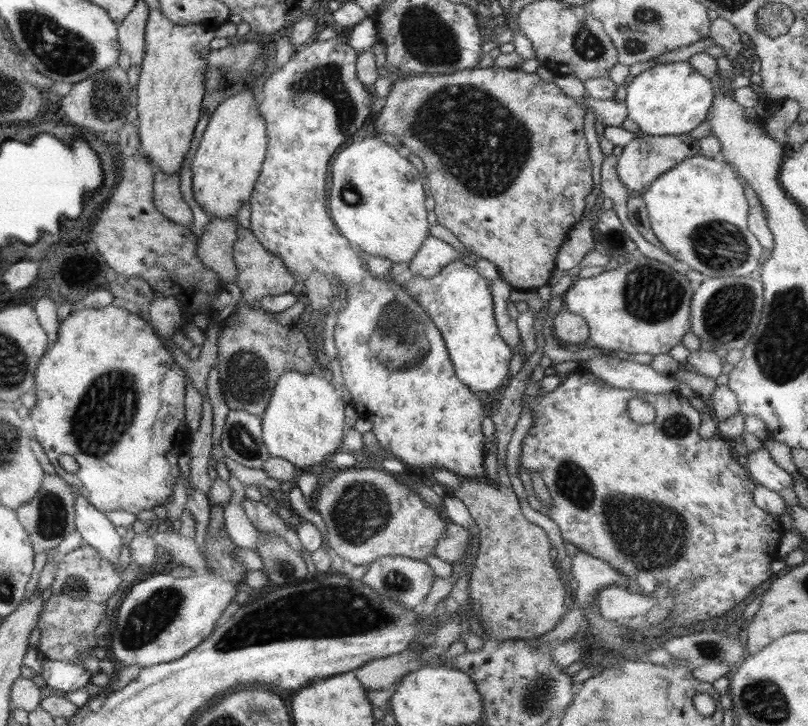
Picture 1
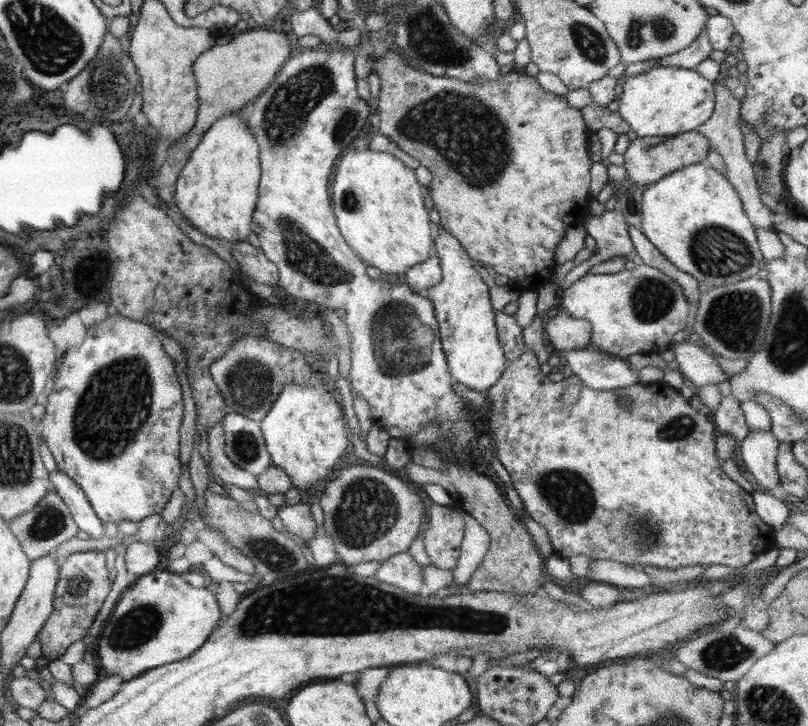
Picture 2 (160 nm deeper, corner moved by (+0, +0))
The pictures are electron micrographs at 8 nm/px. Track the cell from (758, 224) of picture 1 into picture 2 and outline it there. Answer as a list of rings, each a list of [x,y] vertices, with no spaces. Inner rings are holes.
[[[714,83],[713,89],[715,90],[715,107],[713,113],[703,125],[696,127],[695,130],[703,134],[709,140],[711,150],[716,151],[722,157],[728,183],[732,184],[732,187],[734,187],[734,190],[740,196],[740,201],[744,205],[744,212],[747,214],[752,226],[775,232],[774,223],[778,216],[763,204],[762,192],[760,191],[760,187],[756,185],[753,164],[747,159],[744,150],[744,135],[740,131],[742,123],[740,114],[741,102],[725,85]]]

